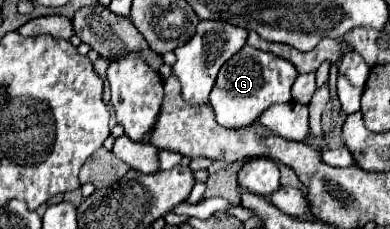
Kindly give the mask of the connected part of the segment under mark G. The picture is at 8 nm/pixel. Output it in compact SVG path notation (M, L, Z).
M244 46L232 56L232 60L228 60L228 64L224 64L224 68L220 68L216 84L212 88L210 106L214 108L216 122L234 130L252 126L272 104L286 104L292 100L290 88L296 76L298 70L288 60L278 58L270 52L256 50L252 46Z

